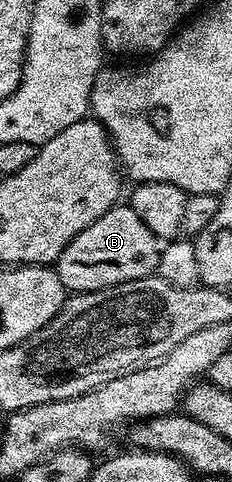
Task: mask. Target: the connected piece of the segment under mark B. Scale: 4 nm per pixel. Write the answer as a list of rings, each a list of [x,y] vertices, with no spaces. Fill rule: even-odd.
[[[117,204],[111,206],[106,213],[98,216],[94,224],[90,224],[56,259],[54,269],[62,280],[65,291],[87,292],[110,288],[114,284],[126,284],[130,280],[150,278],[156,274],[156,265],[160,259],[161,243],[138,220],[138,212],[132,210],[131,205]]]

